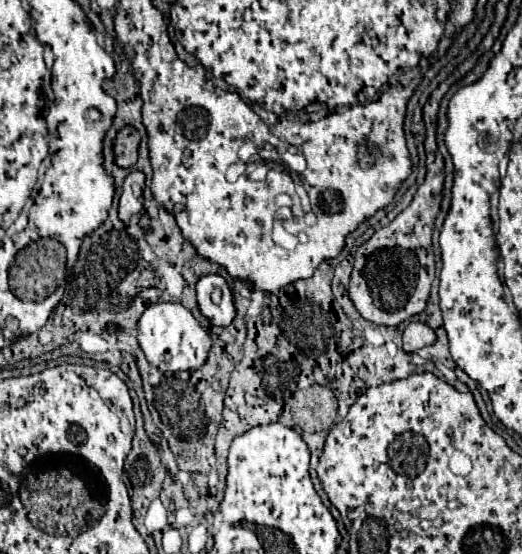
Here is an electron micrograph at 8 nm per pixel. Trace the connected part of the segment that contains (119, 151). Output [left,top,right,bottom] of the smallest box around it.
[113,126,141,168]

